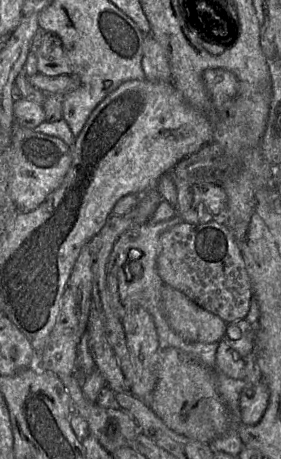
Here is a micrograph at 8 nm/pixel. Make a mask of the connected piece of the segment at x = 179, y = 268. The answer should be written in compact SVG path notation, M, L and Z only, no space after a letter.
M220 218L205 224L183 222L163 232L157 269L164 284L182 292L227 324L244 319L249 312L253 298L251 280L237 241Z

